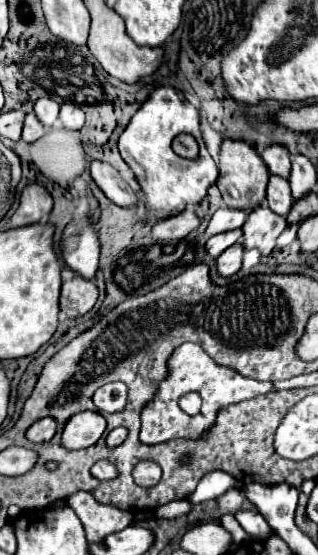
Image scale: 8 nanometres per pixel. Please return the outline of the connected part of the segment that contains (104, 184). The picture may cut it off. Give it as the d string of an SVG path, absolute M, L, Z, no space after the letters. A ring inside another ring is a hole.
M93 160L89 164L89 172L91 172L91 178L95 180L95 184L103 190L103 194L111 202L115 202L117 206L137 204L137 194L131 190L131 186L127 182L123 182L119 172L111 164Z

